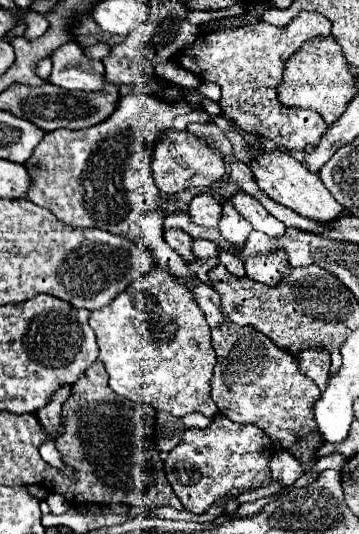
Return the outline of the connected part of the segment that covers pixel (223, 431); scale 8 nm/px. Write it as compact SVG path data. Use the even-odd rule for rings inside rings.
M215 414L211 426L203 430L185 430L181 442L165 458L165 474L183 508L193 514L203 514L215 502L223 500L233 488L243 488L245 492L251 492L269 486L271 458L273 442L259 426L235 424L221 414Z

